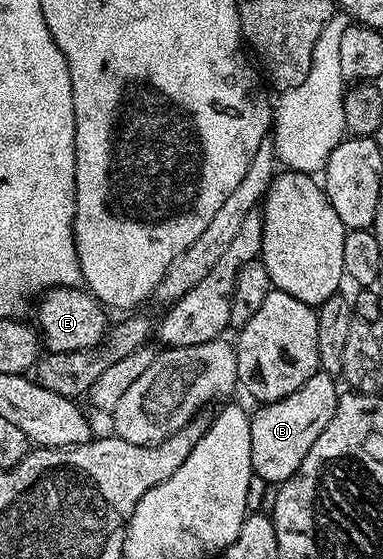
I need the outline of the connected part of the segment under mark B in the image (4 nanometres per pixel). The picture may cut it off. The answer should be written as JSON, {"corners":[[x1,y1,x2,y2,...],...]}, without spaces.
{"corners":[[314,372,293,394,272,404,263,404,251,416,251,470,256,477,268,480,272,486,278,486,289,479,305,462,305,454,313,447,313,442,321,438,321,430,329,426,329,418,337,410,341,395,335,389,336,377,328,372]]}

